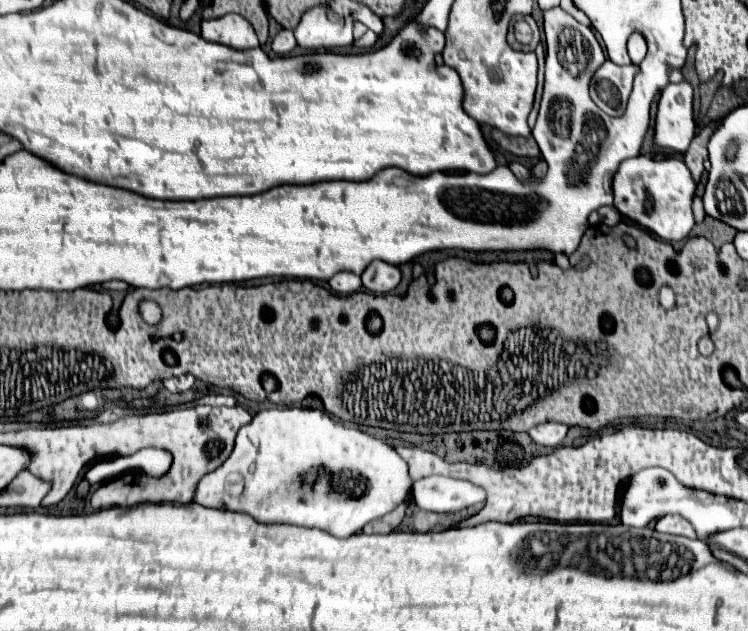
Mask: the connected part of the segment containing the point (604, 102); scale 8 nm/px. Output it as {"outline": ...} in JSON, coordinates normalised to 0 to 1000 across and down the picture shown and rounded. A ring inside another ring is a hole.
{"outline":[[[809,95],[790,127],[793,162],[814,184],[833,184],[849,114],[849,105],[825,105]]]}

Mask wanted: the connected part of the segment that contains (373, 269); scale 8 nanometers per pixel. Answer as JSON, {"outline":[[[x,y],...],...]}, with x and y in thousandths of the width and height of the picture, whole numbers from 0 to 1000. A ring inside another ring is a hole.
{"outline":[[[496,412],[493,422],[483,434],[483,444],[491,460],[496,460],[501,466],[517,466],[533,450],[536,431],[531,422],[525,422],[520,415]]]}

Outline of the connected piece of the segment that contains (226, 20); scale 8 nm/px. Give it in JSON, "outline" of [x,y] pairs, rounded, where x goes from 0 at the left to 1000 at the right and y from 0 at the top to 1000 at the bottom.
{"outline":[[[301,22],[295,29],[271,32],[269,57],[277,67],[298,70],[298,73],[306,73],[314,79],[333,79],[333,76],[346,73],[338,41],[333,38],[333,32],[328,32],[320,22]]]}

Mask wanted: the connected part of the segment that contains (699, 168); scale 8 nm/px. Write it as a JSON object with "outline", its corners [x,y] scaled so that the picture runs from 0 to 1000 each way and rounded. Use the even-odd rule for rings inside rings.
{"outline":[[[951,193],[948,200],[943,200],[943,203],[926,219],[921,238],[918,238],[916,247],[913,247],[913,257],[916,257],[918,266],[924,269],[924,279],[926,279],[929,288],[934,288],[934,282],[937,282],[937,276],[940,276],[940,254],[945,250],[945,235],[943,235],[943,231],[945,231],[945,216],[953,209],[953,203],[956,203],[956,193]]]}

